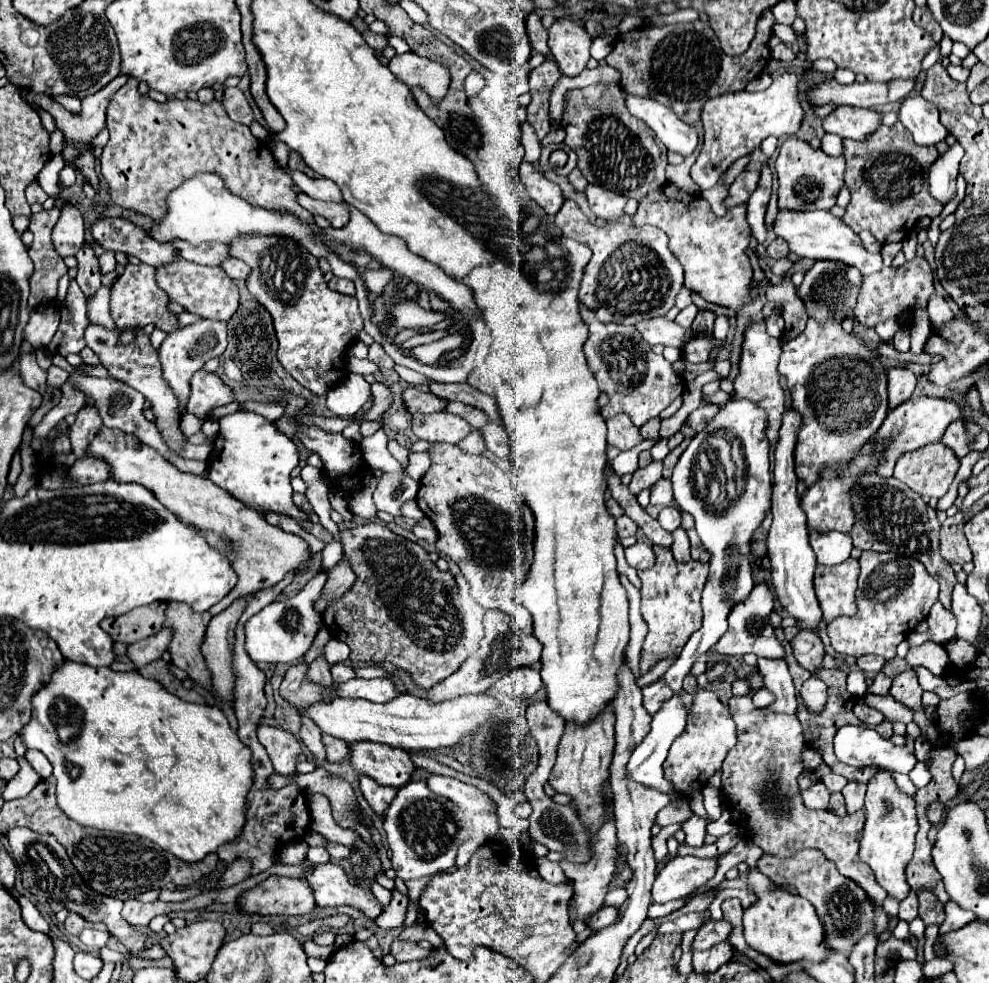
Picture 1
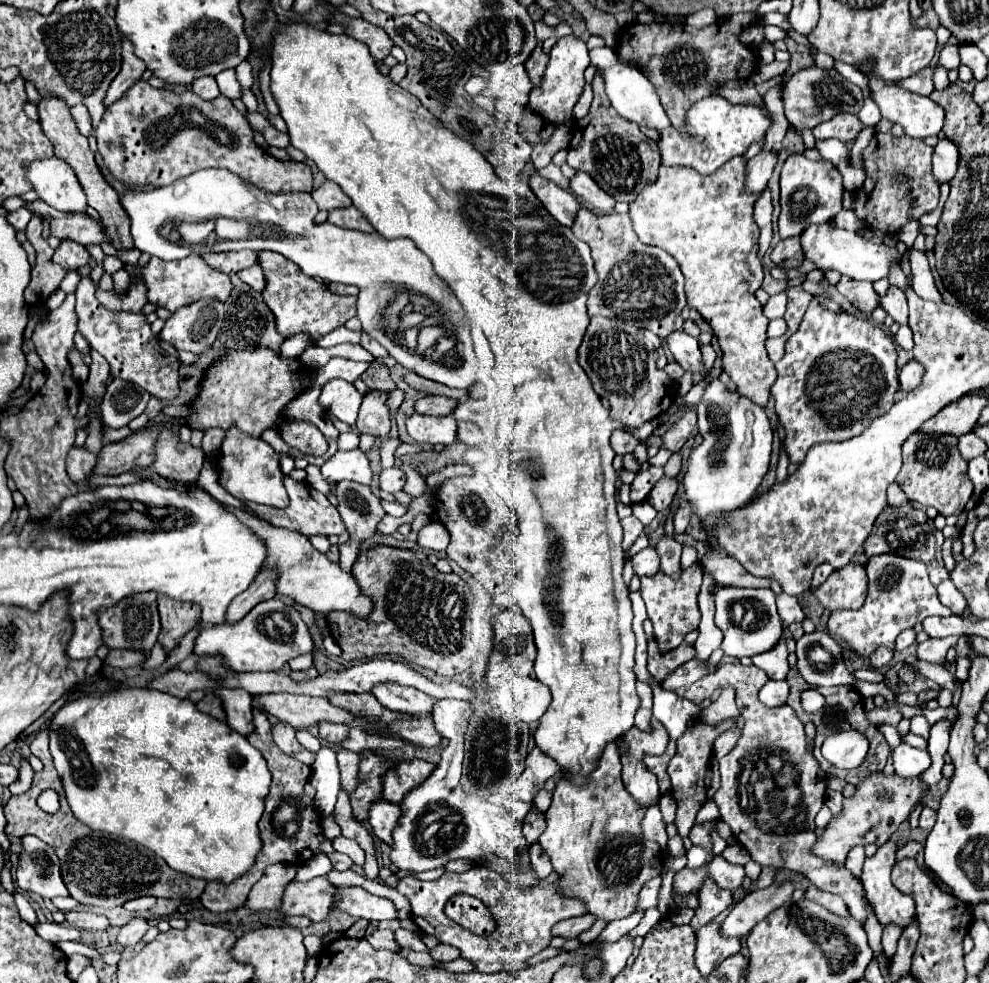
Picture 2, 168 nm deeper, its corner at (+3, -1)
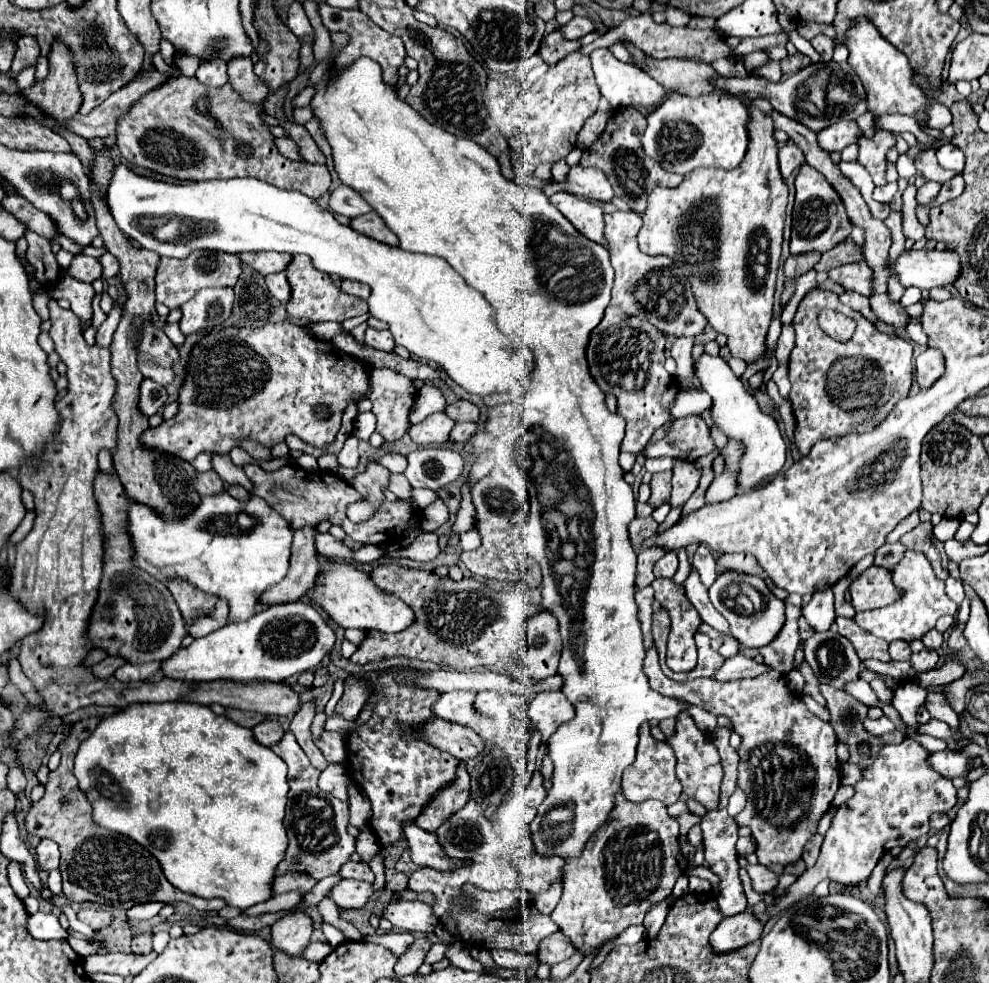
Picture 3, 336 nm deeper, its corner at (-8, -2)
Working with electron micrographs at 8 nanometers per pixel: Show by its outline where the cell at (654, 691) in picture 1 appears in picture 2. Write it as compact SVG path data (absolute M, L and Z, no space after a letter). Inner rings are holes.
M690 660L686 664L682 664L680 668L676 668L674 674L670 674L664 682L662 682L662 688L666 690L678 690L678 688L684 688L684 686L690 686L692 682L700 680L702 676L706 676L710 670L708 670L708 660Z

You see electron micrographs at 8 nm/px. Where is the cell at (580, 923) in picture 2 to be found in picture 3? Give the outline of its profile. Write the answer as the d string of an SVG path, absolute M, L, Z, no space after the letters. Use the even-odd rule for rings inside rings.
M561 931L545 937L541 941L541 945L539 945L539 951L537 951L539 961L541 963L551 963L551 965L555 965L555 963L571 957L573 953L575 953L575 945Z

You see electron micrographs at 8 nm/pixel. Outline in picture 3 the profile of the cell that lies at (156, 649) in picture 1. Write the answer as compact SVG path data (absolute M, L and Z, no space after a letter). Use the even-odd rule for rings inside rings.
M109 655L109 657L103 659L101 663L93 665L93 675L95 675L95 677L101 677L101 679L107 679L107 677L111 677L119 667L123 667L125 663L127 663L127 659L119 659L119 657L115 657L115 655Z

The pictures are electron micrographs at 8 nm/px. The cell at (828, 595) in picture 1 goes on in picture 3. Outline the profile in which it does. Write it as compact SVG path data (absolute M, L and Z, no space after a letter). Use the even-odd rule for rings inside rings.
M877 565L865 569L849 585L849 593L851 593L851 605L855 607L855 611L877 609L899 599L899 589L895 589L891 581L891 573Z

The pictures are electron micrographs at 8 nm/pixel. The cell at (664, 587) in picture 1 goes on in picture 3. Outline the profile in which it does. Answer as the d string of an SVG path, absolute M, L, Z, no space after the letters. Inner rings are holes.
M655 579L653 581L655 599L667 609L671 617L671 631L667 643L667 667L671 671L691 671L697 663L697 649L695 649L695 633L703 623L699 613L685 597L683 585L675 583L673 579Z

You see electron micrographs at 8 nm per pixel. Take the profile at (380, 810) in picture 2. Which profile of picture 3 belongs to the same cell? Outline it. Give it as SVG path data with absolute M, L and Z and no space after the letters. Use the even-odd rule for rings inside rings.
M413 821L403 823L403 837L407 841L409 853L411 853L411 861L419 867L433 867L437 871L451 871L451 869L459 869L461 861L459 859L451 859L443 853L441 845L437 843L435 835L431 835L429 831L419 829Z

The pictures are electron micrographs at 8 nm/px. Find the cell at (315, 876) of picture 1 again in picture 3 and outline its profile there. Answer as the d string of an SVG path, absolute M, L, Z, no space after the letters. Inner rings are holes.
M397 901L387 903L381 911L381 917L389 919L395 927L411 933L433 933L437 919L429 905L421 901Z

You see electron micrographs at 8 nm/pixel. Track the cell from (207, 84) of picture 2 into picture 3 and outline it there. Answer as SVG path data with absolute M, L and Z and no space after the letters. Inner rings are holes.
M213 61L213 63L201 63L197 69L197 79L205 87L223 87L229 83L227 77L227 65L223 61Z

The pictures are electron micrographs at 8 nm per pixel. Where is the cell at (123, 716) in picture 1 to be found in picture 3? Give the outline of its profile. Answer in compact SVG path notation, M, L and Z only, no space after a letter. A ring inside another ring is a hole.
M179 701L131 703L127 709L119 709L115 715L103 717L99 725L89 733L89 737L83 739L75 755L75 777L79 781L79 789L87 795L87 801L93 807L93 819L95 823L99 823L99 827L105 827L115 833L123 833L135 839L139 845L147 847L159 859L163 873L177 889L205 899L221 897L233 907L251 907L273 897L271 881L275 875L275 867L283 859L287 849L283 817L285 817L289 785L285 775L287 775L287 765L283 763L283 759L275 755L269 747L259 745L249 729L235 725L223 715L215 715L207 705L201 705L201 703L179 703Z

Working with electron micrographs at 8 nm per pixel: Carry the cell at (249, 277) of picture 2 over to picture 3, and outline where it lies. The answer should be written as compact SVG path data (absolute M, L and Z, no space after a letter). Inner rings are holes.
M281 271L281 273L275 273L275 275L267 275L267 277L265 277L265 283L267 283L267 289L271 291L273 297L277 297L277 299L283 301L283 303L289 299L291 287L289 287L287 277L285 277L283 271Z

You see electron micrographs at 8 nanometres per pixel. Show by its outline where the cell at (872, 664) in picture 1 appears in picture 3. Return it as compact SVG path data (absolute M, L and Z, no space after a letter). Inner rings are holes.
M895 641L889 645L889 655L893 661L909 661L911 657L911 649L907 641Z

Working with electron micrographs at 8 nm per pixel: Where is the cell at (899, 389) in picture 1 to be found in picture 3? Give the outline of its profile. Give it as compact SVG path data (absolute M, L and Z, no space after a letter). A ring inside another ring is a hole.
M925 349L917 357L917 383L921 389L931 387L945 371L945 359L937 349Z

